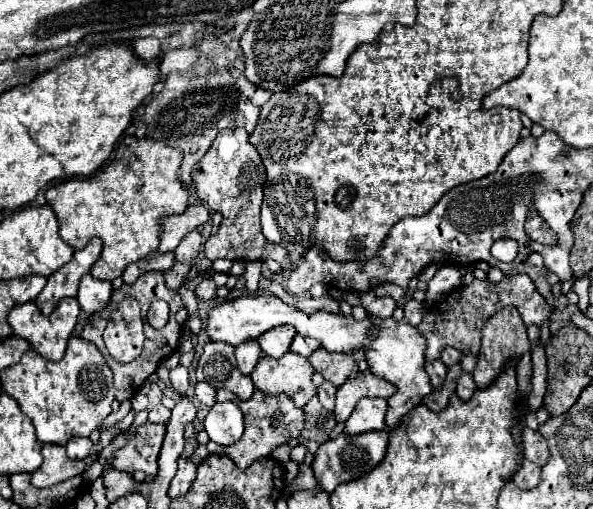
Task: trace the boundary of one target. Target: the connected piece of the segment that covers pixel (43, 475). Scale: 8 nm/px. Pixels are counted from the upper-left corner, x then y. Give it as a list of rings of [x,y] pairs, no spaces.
[[[43,445],[43,465],[31,475],[31,483],[39,489],[53,487],[61,481],[67,481],[75,475],[81,475],[97,455],[89,455],[83,461],[71,461],[67,459],[65,447],[61,445]]]

